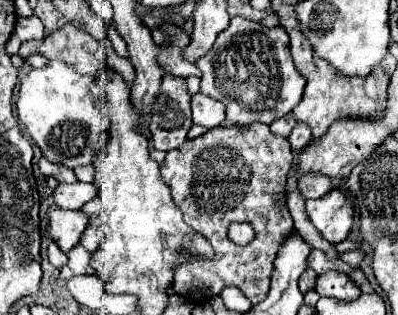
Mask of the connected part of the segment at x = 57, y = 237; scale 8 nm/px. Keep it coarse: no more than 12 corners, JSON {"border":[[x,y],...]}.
{"border":[[83,211],[49,215],[53,241],[69,253],[87,227]]}

